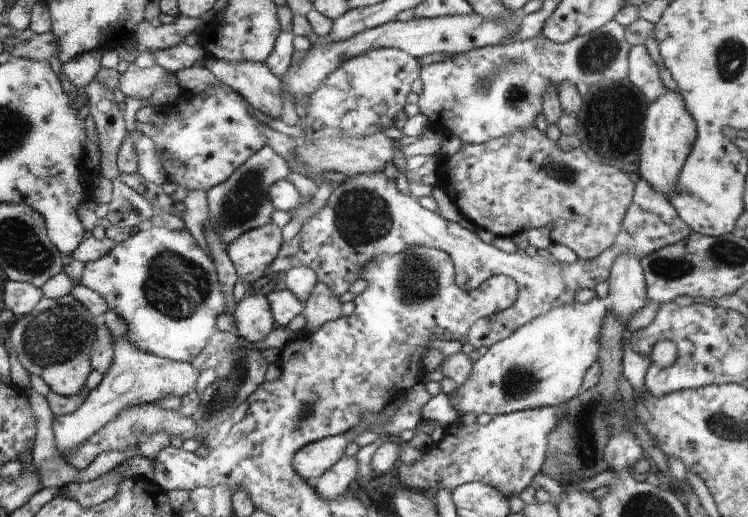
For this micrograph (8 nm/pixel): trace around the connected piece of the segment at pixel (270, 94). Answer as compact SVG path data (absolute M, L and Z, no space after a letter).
M207 56L204 67L222 84L233 88L256 110L280 119L283 108L281 80L272 74L266 63L226 62Z

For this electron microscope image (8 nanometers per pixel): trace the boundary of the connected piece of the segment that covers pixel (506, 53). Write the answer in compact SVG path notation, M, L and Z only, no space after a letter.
M614 19L585 35L577 36L565 43L555 43L542 34L510 44L472 49L463 54L448 55L446 60L420 67L423 92L419 95L419 112L424 113L430 124L441 124L452 135L458 136L462 144L487 143L492 139L507 137L520 130L536 127L534 120L543 110L544 93L555 85L574 85L604 81L628 80L628 57L631 46L624 38L625 26Z

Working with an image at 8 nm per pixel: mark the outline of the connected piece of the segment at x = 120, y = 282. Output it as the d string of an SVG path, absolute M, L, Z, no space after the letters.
M153 226L144 231L138 231L135 235L127 238L114 245L109 253L102 255L98 260L85 263L82 271L80 284L87 286L90 290L96 291L100 296L106 299L107 307L113 310L118 316L121 316L127 324L127 337L133 345L136 345L141 351L158 355L173 361L182 361L191 363L198 356L206 343L212 338L213 334L218 330L217 320L220 314L224 313L227 308L227 300L217 276L217 270L213 258L203 249L200 248L196 239L188 229L171 229L161 226Z

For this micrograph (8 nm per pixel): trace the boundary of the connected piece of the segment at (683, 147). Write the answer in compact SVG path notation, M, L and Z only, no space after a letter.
M667 90L664 96L649 103L645 117L644 140L640 147L639 175L657 192L668 198L676 183L685 160L697 139L697 126L688 112L683 96Z

